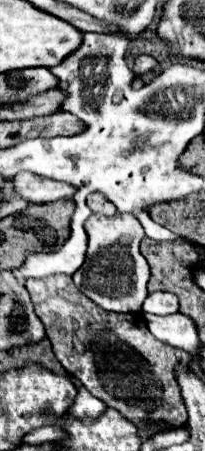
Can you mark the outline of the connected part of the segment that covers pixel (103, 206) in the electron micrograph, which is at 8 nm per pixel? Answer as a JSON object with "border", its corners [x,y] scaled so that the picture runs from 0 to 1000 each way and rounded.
{"border":[[[444,428],[424,437],[424,455],[454,472],[493,472],[493,477],[561,477],[571,472],[561,455],[532,441],[512,441],[493,428]]]}

